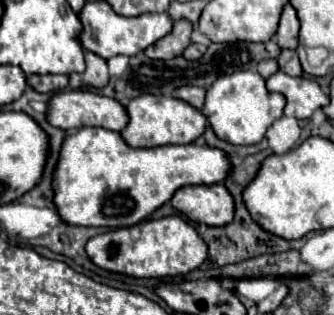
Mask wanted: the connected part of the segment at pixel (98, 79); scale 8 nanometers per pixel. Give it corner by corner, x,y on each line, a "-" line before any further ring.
84,53
86,59
86,71
82,73
82,83
86,87
96,87
102,89
108,83
108,65
102,57
94,55
94,53

